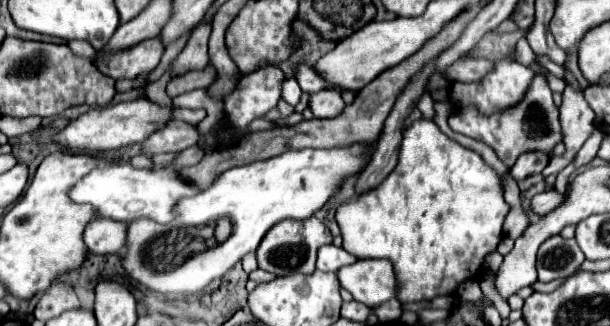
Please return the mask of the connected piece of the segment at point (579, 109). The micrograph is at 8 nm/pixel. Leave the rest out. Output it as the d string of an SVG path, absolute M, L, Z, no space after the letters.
M568 84L568 100L562 100L560 104L560 120L564 132L576 132L576 140L564 140L566 152L564 156L550 156L548 166L542 170L544 176L560 172L580 150L580 146L588 140L588 136L594 130L594 110L588 106L584 92L574 90Z

